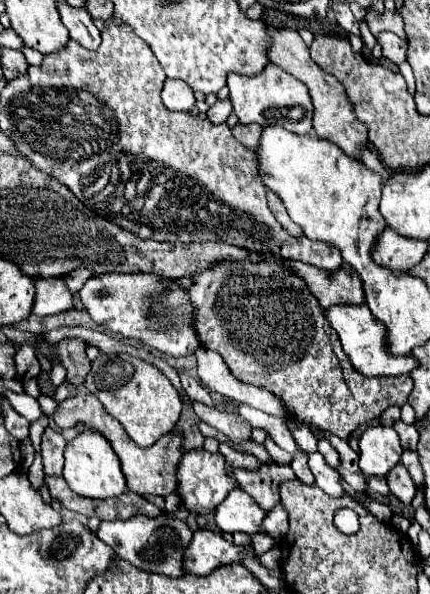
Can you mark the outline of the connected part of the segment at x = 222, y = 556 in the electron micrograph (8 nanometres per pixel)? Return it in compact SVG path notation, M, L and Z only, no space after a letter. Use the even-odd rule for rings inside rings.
M195 530L193 540L185 552L183 568L189 574L211 574L215 568L241 562L243 556L255 556L253 546L237 546L233 542L227 542L219 532L213 530Z

